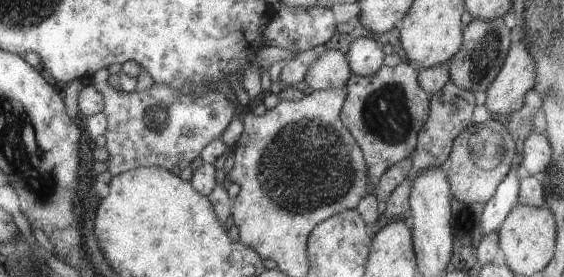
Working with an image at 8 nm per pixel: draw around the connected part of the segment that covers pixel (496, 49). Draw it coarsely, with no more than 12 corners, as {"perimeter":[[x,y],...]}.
{"perimeter":[[505,17],[473,19],[451,63],[451,81],[489,91],[513,31]]}

